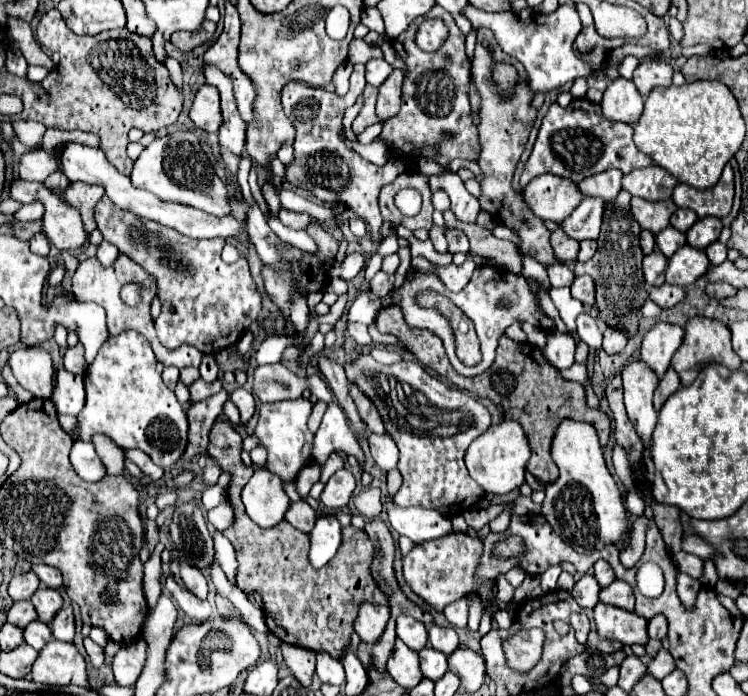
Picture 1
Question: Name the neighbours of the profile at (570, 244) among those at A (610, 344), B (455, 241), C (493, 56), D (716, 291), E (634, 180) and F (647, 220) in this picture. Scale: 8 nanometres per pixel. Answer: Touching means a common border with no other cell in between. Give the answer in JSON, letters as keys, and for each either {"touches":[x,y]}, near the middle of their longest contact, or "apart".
{"A":"apart","B":"apart","C":{"touches":[553,249]},"D":"apart","E":"apart","F":"apart"}

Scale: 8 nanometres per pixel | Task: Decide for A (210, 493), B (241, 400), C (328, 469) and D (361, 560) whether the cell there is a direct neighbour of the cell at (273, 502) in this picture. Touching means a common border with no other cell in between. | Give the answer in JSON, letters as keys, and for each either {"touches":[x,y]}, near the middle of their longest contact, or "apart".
{"A":"apart","B":"apart","C":"apart","D":{"touches":[247,512]}}

